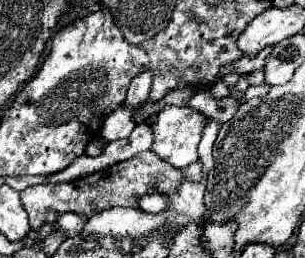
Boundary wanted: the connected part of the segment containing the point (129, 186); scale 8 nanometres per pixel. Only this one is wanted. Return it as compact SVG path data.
M146 151L134 155L132 159L126 159L122 163L116 163L108 169L102 169L98 173L86 175L82 179L70 181L70 183L46 183L46 185L34 185L24 189L22 195L22 205L30 217L30 227L32 229L40 229L44 225L44 217L48 209L54 209L58 213L64 211L72 211L82 219L90 219L92 215L96 215L98 211L110 209L110 207L134 207L138 209L138 199L142 195L152 195L152 193L160 193L160 195L172 195L174 191L178 191L178 183L182 183L182 175L186 175L186 179L202 179L202 163L196 161L186 169L176 169L170 167L170 163L162 160L152 151Z

